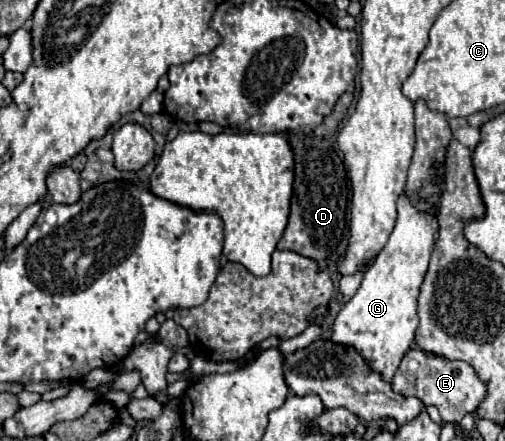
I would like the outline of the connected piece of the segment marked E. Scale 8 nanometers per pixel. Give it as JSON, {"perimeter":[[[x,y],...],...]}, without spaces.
{"perimeter":[[[420,349],[408,351],[392,379],[392,389],[404,397],[418,397],[424,405],[440,411],[444,423],[460,423],[464,415],[474,413],[488,395],[488,385],[480,381],[476,371],[464,361],[450,361],[444,357],[428,355]]]}

